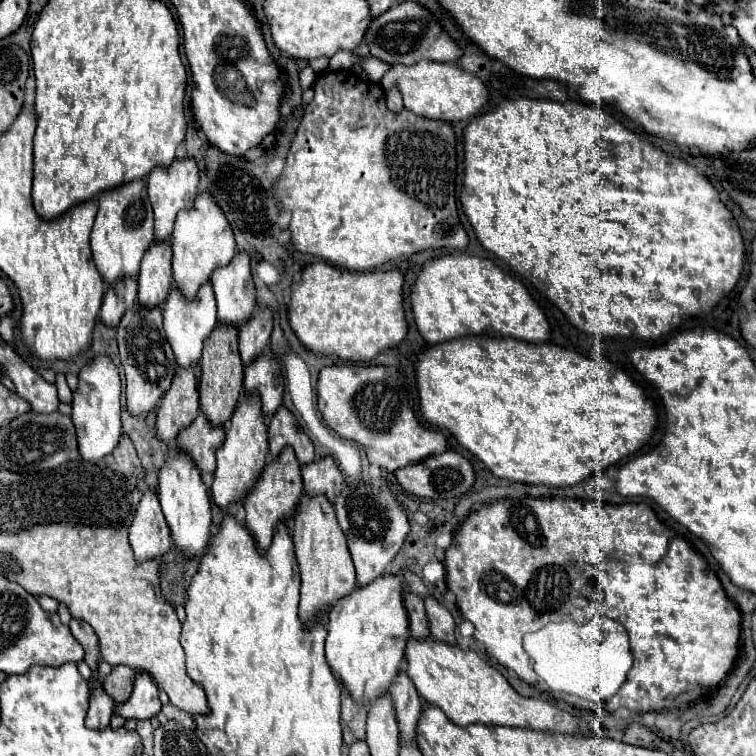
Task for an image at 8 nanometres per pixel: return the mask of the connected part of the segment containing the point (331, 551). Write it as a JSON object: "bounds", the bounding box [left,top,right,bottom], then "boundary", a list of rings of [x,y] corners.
{"bounds":[292,492,356,622],"boundary":[[[302,492],[298,508],[292,520],[292,538],[296,546],[296,560],[302,576],[300,590],[300,618],[306,622],[316,620],[316,614],[322,612],[322,622],[328,620],[328,612],[334,602],[356,588],[356,570],[346,546],[344,532],[336,520],[334,506],[324,494],[310,496]]]}

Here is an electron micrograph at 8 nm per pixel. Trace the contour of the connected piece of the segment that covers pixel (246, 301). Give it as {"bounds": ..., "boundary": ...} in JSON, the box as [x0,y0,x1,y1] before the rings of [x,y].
{"bounds":[210,250,256,326],"boundary":[[[236,250],[234,258],[226,266],[220,266],[212,272],[210,282],[214,286],[214,294],[218,302],[218,322],[238,326],[242,320],[246,322],[252,316],[252,312],[256,310],[256,290],[254,290],[254,280],[250,270],[250,256],[246,252]]]}

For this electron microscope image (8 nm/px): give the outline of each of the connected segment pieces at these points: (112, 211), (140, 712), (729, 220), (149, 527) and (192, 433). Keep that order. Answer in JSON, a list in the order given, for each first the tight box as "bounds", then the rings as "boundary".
[{"bounds":[92,178,154,282],"boundary":[[[138,178],[124,186],[104,190],[98,196],[98,214],[92,226],[92,256],[104,282],[116,282],[124,274],[138,274],[140,260],[154,242],[154,214],[146,192],[146,180]]]},{"bounds":[114,672,162,720],"boundary":[[[138,672],[134,682],[134,692],[122,706],[114,706],[116,712],[120,712],[126,720],[146,720],[160,712],[162,704],[158,700],[158,686],[154,678],[148,672]]]},{"bounds":[462,97,746,340],"boundary":[[[519,97],[503,100],[486,114],[474,118],[464,132],[464,150],[466,150],[466,172],[464,172],[464,190],[462,190],[462,208],[468,216],[476,238],[480,244],[504,260],[514,272],[526,278],[536,286],[544,296],[556,304],[566,318],[580,328],[599,338],[634,338],[634,340],[658,340],[660,336],[676,330],[686,318],[696,318],[712,312],[718,302],[728,296],[744,268],[746,248],[740,234],[740,228],[732,212],[718,198],[716,188],[692,168],[686,160],[650,146],[638,134],[626,130],[619,121],[602,107],[566,100],[566,104],[554,100],[534,100]]]},{"bounds":[130,490,172,560],"boundary":[[[144,490],[134,522],[130,526],[130,546],[136,560],[162,558],[172,544],[172,534],[162,514],[154,490]]]},{"bounds":[176,410,224,474],"boundary":[[[200,410],[194,422],[178,432],[176,446],[194,458],[202,474],[210,474],[216,468],[216,448],[222,444],[222,438],[224,426],[212,426]]]}]

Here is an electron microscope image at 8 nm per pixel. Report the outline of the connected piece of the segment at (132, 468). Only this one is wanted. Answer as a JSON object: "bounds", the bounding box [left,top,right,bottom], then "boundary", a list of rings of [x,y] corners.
{"bounds":[104,432,144,480],"boundary":[[[124,432],[120,436],[118,446],[114,448],[112,454],[108,454],[104,458],[104,462],[110,468],[114,468],[116,472],[120,472],[120,474],[124,474],[128,478],[140,478],[142,480],[142,476],[144,476],[144,468],[140,464],[140,458],[136,454],[136,448],[134,448],[132,440],[128,438],[128,434],[124,434]]]}

